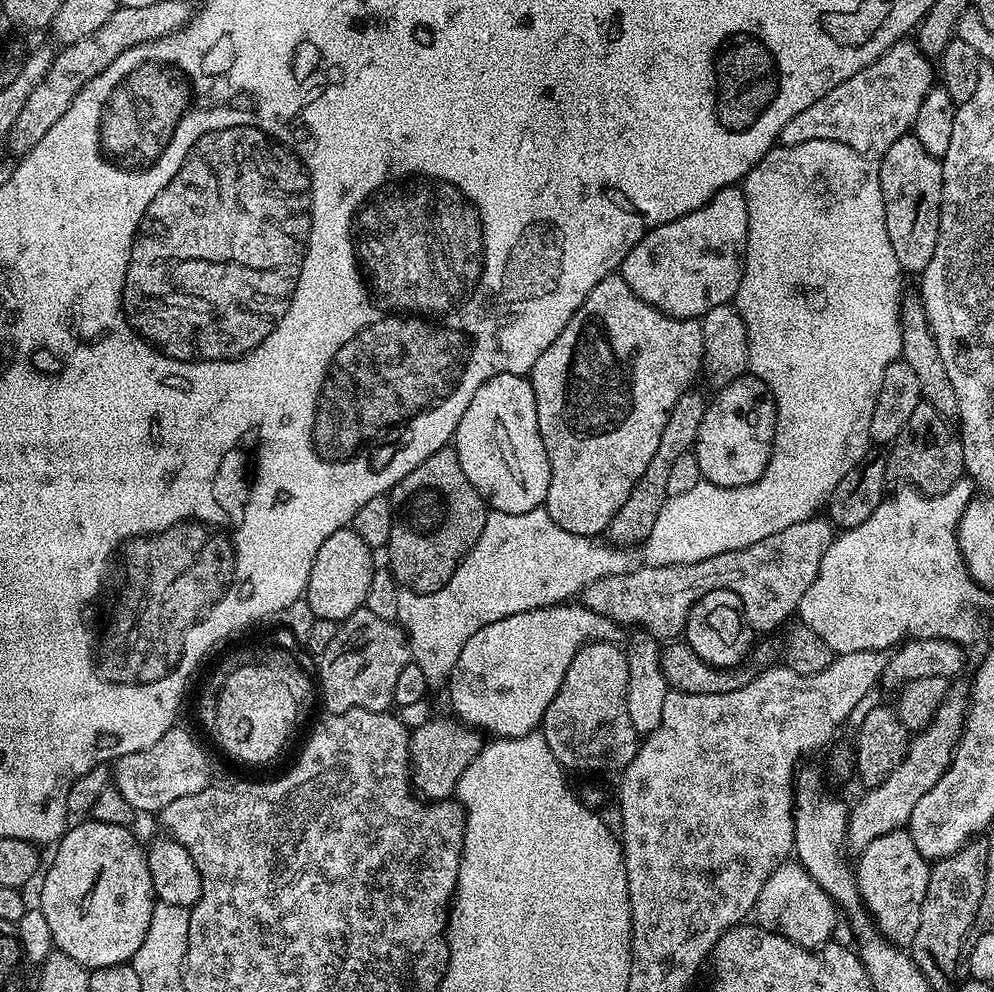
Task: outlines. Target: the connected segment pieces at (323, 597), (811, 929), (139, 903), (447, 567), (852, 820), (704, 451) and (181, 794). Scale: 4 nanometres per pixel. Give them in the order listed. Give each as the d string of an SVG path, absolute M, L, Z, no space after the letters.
M350 526L340 528L318 550L314 558L314 566L310 570L306 601L313 617L321 620L343 622L347 616L365 607L364 599L370 587L371 576L375 574L377 565L372 564L373 549L369 548L362 538Z
M780 862L766 878L766 886L754 909L754 920L759 927L768 932L777 932L779 936L792 940L803 948L817 949L833 939L832 931L836 928L838 909L826 890L810 878L810 874L799 862Z
M91 818L81 819L73 823L71 827L65 831L55 845L56 853L52 856L52 865L43 873L40 884L40 912L44 915L44 924L48 927L48 932L52 935L55 951L62 954L70 954L70 958L74 958L74 962L81 964L83 968L89 970L93 968L105 968L114 964L127 964L131 961L132 956L138 950L138 946L142 946L142 938L146 938L146 930L150 930L150 914L152 913L153 904L157 903L156 891L152 889L150 882L150 866L145 849L140 848L140 844L136 841L135 831L132 828L123 828L122 826L110 826L108 822L98 822Z
M455 447L430 454L426 462L414 466L390 493L392 525L386 545L387 567L401 589L434 592L450 581L455 568L478 542L489 509L486 501L470 486L462 474Z
M953 683L948 696L934 714L934 718L925 728L921 728L909 739L908 749L901 762L892 773L878 786L867 789L864 797L855 805L851 805L848 813L848 839L846 848L849 853L859 854L874 842L874 838L882 838L882 834L890 834L903 829L907 825L910 814L914 814L914 806L946 774L952 755L956 753L956 743L964 732L964 719L968 717L970 688L967 683Z
M745 374L711 397L694 449L700 475L711 484L746 486L764 473L772 453L776 429L776 403L757 376Z
M180 727L166 730L166 734L162 734L154 746L146 746L146 750L126 754L115 761L110 772L114 787L137 813L159 813L161 808L170 806L170 802L178 802L178 798L190 798L190 794L198 794L209 788L213 777L208 756L203 746Z

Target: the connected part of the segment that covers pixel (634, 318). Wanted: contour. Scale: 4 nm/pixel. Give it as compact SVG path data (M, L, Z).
M618 274L602 278L602 282L598 282L598 286L594 286L594 290L590 290L586 302L582 302L582 306L578 306L578 310L570 318L570 322L566 322L566 330L562 330L562 334L558 334L558 338L554 338L554 342L550 342L550 346L546 346L546 350L542 350L542 358L538 358L538 362L534 362L530 373L536 409L538 410L538 430L542 438L542 446L546 446L546 454L552 471L543 507L548 510L550 518L558 526L572 534L586 537L596 538L607 533L614 514L618 514L618 510L622 510L622 506L626 502L626 498L630 498L638 478L642 478L647 464L650 463L650 458L654 458L654 450L658 450L658 441L662 439L662 430L666 427L668 412L674 410L674 402L678 402L678 398L682 398L682 394L693 387L692 379L695 378L696 371L698 373L701 371L703 358L704 343L702 342L702 326L699 319L683 320L667 316L662 310L642 302L642 298L638 298L638 294L634 294L634 290L630 290L630 286L626 286L626 282Z

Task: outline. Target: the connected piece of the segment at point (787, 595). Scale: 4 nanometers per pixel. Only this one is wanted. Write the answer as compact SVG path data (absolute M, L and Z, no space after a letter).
M817 514L806 522L798 522L798 526L786 526L786 530L770 534L770 538L762 542L726 554L714 554L702 562L653 568L636 566L617 576L602 577L584 589L582 603L598 614L611 616L617 625L636 624L632 626L649 636L676 638L683 633L690 610L702 594L710 594L710 590L730 590L738 594L753 633L772 634L768 632L779 624L787 625L797 615L802 594L806 594L810 582L814 582L818 566L822 566L822 554L826 554L833 539L832 521Z

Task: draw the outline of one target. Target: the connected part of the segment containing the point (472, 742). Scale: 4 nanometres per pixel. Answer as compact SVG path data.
M431 718L424 725L411 729L408 738L408 762L410 783L415 795L428 802L449 799L455 793L458 778L462 778L462 770L470 766L472 759L480 753L481 747L481 733L455 718Z

